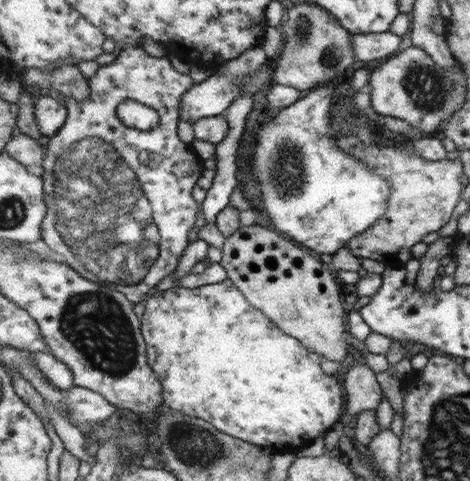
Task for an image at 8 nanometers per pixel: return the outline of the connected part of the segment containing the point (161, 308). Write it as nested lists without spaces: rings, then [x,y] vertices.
[[[224,280],[222,283],[206,284],[199,288],[181,288],[174,286],[171,289],[161,291],[156,295],[149,297],[146,301],[145,313],[142,318],[142,332],[143,337],[147,342],[148,348],[148,362],[151,370],[157,374],[157,378],[161,378],[159,382],[164,386],[164,402],[166,407],[177,410],[207,421],[209,424],[216,426],[224,434],[229,434],[234,438],[241,438],[245,442],[263,446],[265,448],[272,448],[277,450],[299,450],[306,446],[321,434],[327,432],[327,426],[333,426],[337,420],[341,418],[345,410],[345,388],[341,388],[341,380],[337,380],[340,374],[327,375],[321,370],[321,362],[325,357],[321,357],[313,350],[309,350],[299,339],[283,333],[267,315],[261,313],[259,309],[255,309],[243,291],[238,289],[238,286],[231,280]]]

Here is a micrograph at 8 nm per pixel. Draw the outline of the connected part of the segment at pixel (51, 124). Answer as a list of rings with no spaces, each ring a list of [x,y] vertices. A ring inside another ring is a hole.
[[[40,95],[35,104],[35,114],[40,131],[46,140],[54,137],[68,119],[68,106],[61,105],[49,95]]]

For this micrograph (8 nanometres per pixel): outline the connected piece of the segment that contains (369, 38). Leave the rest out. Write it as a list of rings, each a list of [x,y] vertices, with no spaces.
[[[388,30],[371,34],[352,34],[351,46],[357,60],[379,60],[394,56],[399,50],[399,35]]]

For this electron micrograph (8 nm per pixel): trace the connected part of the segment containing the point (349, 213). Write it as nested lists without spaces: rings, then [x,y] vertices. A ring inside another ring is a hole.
[[[332,80],[328,84],[313,88],[296,104],[269,117],[256,134],[250,153],[252,174],[258,182],[260,198],[264,204],[261,211],[269,216],[275,230],[290,236],[295,242],[314,250],[319,255],[332,256],[383,216],[390,193],[385,179],[360,160],[349,156],[346,150],[339,148],[335,130],[331,126],[333,118],[329,114],[335,94],[334,84],[337,83],[339,81]]]

